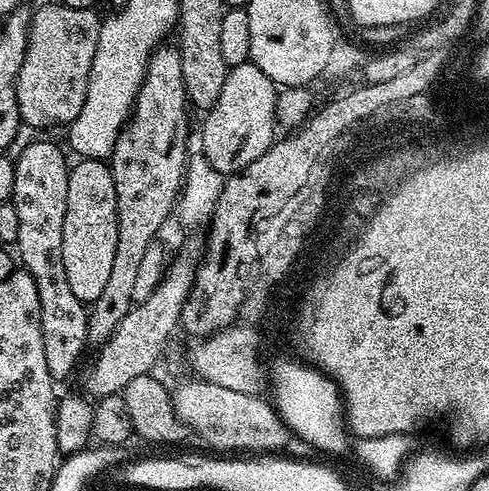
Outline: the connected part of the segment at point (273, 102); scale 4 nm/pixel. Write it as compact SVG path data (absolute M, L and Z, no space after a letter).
M247 61L238 66L229 67L227 80L223 80L223 92L219 92L219 100L204 115L205 123L201 126L200 153L205 155L212 168L218 170L224 176L239 174L247 164L259 160L263 152L273 147L275 139L279 134L277 120L277 97L279 88L262 72L254 62Z

